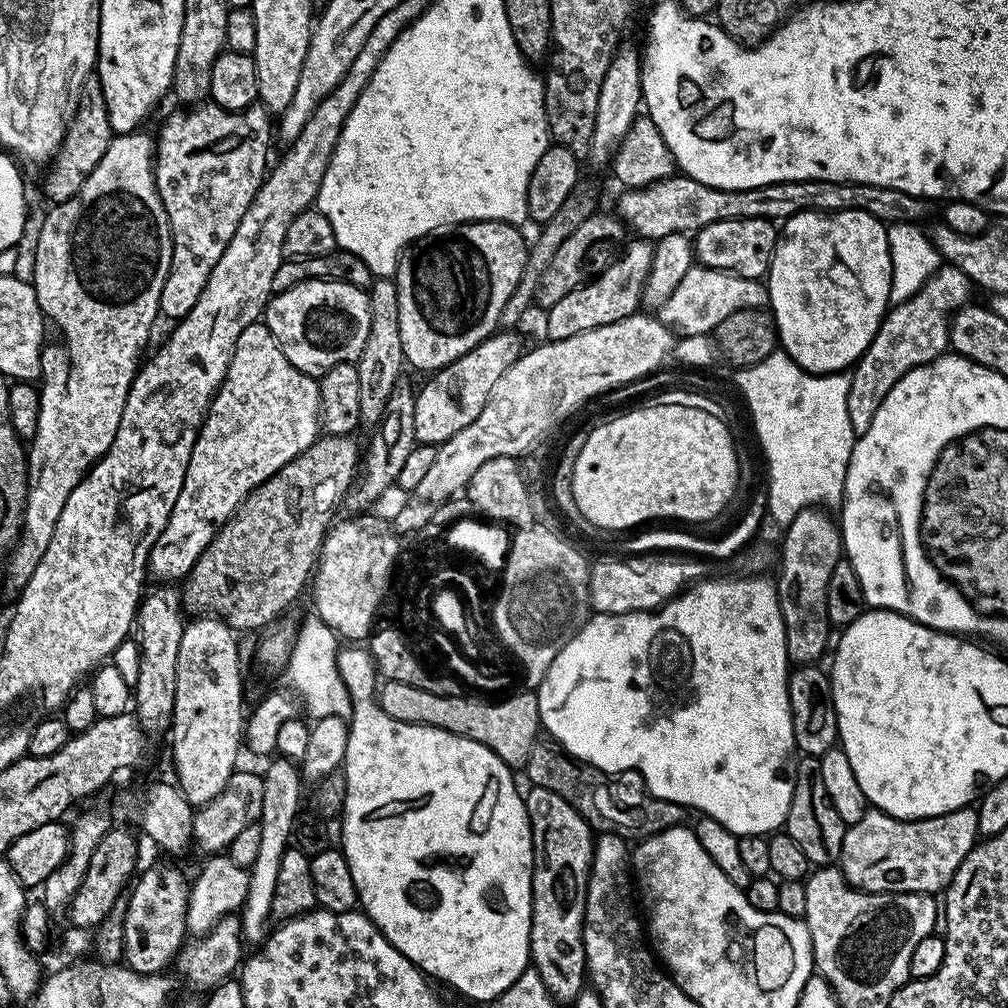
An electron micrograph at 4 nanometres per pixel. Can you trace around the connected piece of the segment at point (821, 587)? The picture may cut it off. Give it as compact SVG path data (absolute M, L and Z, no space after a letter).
M820 506L794 514L783 532L784 541L780 548L778 544L778 591L786 630L786 650L793 665L812 666L830 648L826 589L830 587L830 574L834 574L834 566L838 566L844 556L844 538L840 534L837 517Z

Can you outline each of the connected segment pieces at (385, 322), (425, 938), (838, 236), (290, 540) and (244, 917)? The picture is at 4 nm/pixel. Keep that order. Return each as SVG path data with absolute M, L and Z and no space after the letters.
M376 278L367 289L370 302L370 338L359 360L355 361L358 370L359 405L361 421L365 425L379 425L387 410L387 400L395 386L402 380L400 371L406 368L402 350L402 330L398 330L398 286L395 279Z
M364 688L360 692L360 696L359 694L355 695L352 699L352 714L348 725L348 741L346 742L346 758L342 765L342 771L346 778L346 802L344 803L344 811L342 813L342 821L344 820L344 844L342 843L342 851L346 862L350 866L350 874L354 874L356 898L364 915L370 917L374 922L374 926L380 928L380 933L402 955L410 958L410 962L415 964L425 976L431 978L433 981L441 980L442 983L449 984L454 991L461 992L462 995L469 996L472 1000L491 1002L498 994L505 992L523 974L525 968L529 967L530 964L528 947L530 946L530 922L532 921L532 831L530 830L530 818L526 814L524 796L522 792L516 789L516 780L512 777L515 776L513 769L504 764L502 758L498 758L498 754L494 754L494 750L482 746L482 742L474 742L470 738L462 738L458 734L450 734L446 730L438 730L434 726L407 724L406 722L398 722L394 718L390 718L390 714L386 714L386 710L380 708L380 701L374 695L373 689L371 692L370 689Z
M862 210L800 212L788 217L766 277L767 307L776 320L779 347L808 372L851 369L888 315L891 281L885 221Z
M321 435L312 445L310 445L303 454L298 458L294 458L286 466L282 466L282 470L278 470L270 478L266 478L266 482L262 482L253 492L246 497L240 505L236 507L236 512L226 521L222 527L216 532L216 536L210 542L210 546L206 546L206 550L202 550L202 554L198 558L196 565L189 570L188 575L182 581L182 608L185 613L190 614L215 614L225 622L231 629L237 633L252 632L264 630L273 622L278 621L287 613L288 607L295 602L300 596L300 591L307 589L310 584L310 577L313 575L316 562L320 559L320 547L324 545L324 538L328 535L328 529L334 523L332 511L341 507L345 492L354 484L358 475L358 465L362 460L362 448L355 444L352 436L329 436Z
M272 758L267 761L268 769L262 775L262 814L258 821L262 842L258 846L258 858L254 858L248 877L250 886L244 899L244 907L239 913L240 931L249 945L263 945L270 932L272 903L274 902L274 881L278 878L278 865L282 863L282 854L290 846L294 829L298 824L296 815L300 812L300 795L305 795L302 773L297 761L285 758Z

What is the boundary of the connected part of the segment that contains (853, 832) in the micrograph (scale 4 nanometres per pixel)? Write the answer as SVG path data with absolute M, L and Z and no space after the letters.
M975 807L959 808L953 812L947 812L941 816L928 816L924 820L899 820L896 816L891 816L879 810L869 810L865 816L858 818L858 822L847 825L844 829L844 837L842 838L842 850L838 867L844 875L844 883L849 884L852 888L858 888L862 892L923 892L925 894L933 894L942 892L947 889L949 882L954 878L954 874L958 870L958 866L962 866L962 862L966 858L966 854L970 854L970 850L978 842L978 814Z

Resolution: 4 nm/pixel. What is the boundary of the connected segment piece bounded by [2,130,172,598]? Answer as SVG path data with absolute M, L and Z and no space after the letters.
M144 130L127 132L121 136L113 135L110 146L106 146L106 154L102 154L102 162L94 166L90 178L82 182L78 194L66 202L49 207L49 212L45 214L44 221L40 224L40 233L36 236L36 253L32 256L32 276L30 283L36 289L38 306L44 313L44 319L49 325L52 324L60 331L60 336L64 341L61 344L45 343L40 353L40 375L42 383L39 385L40 413L38 414L38 430L30 441L28 454L28 497L26 498L26 510L23 512L24 527L20 529L20 537L16 545L12 547L12 553L8 555L8 560L2 566L4 576L4 592L11 598L19 597L21 590L30 582L38 562L42 562L42 554L46 554L46 546L50 546L50 538L54 538L54 526L58 518L62 518L62 506L66 506L66 498L78 486L81 480L88 475L91 467L96 461L101 460L110 450L114 442L114 434L118 434L118 422L122 422L122 410L126 406L128 392L132 388L132 383L136 373L142 363L140 351L148 344L148 335L152 332L156 320L160 316L160 299L162 298L162 286L166 282L166 274L170 270L172 261L172 231L166 210L162 206L162 198L156 189L156 174L154 171L154 140L147 136Z

